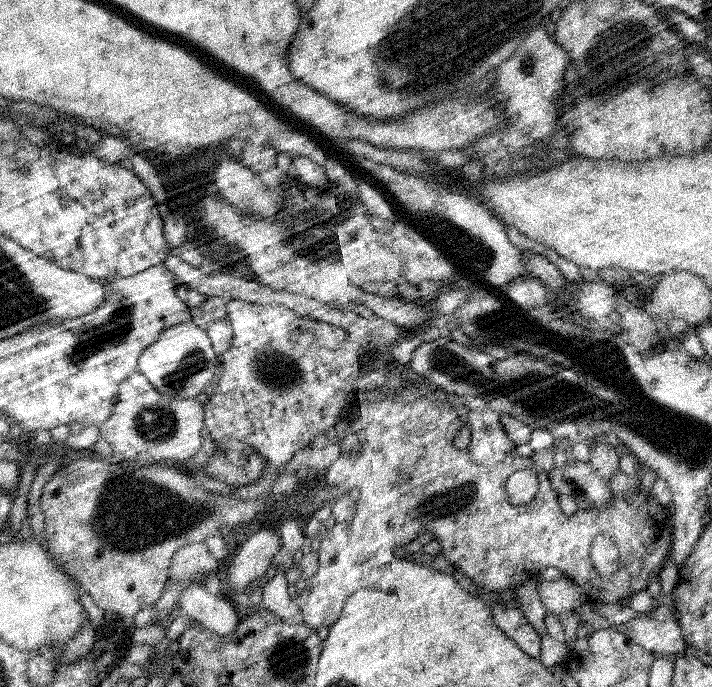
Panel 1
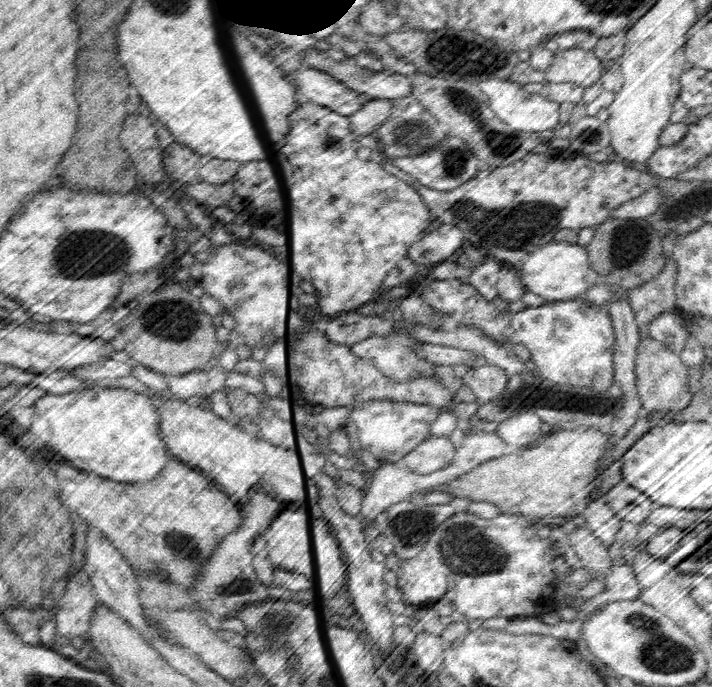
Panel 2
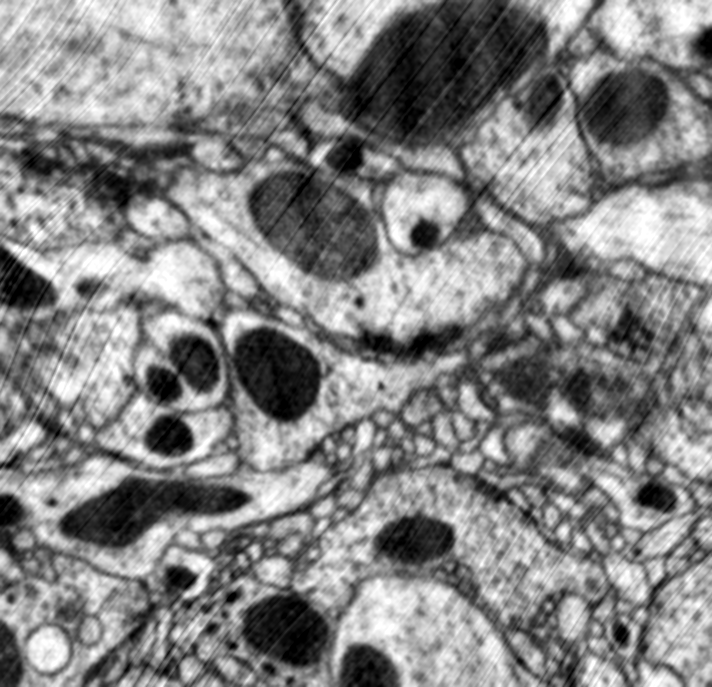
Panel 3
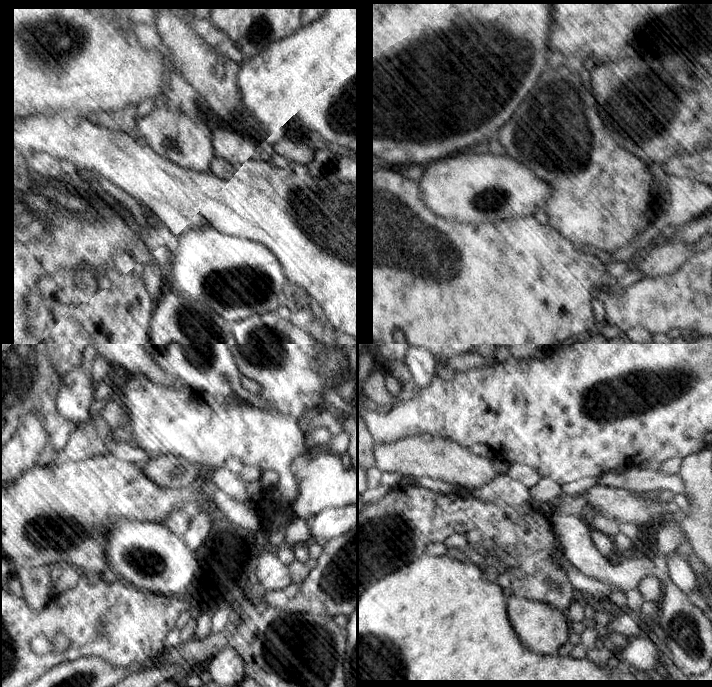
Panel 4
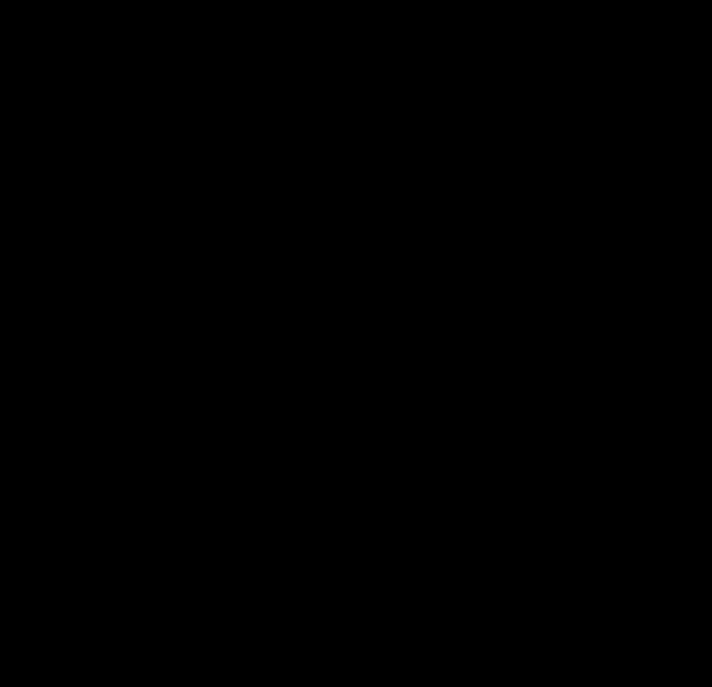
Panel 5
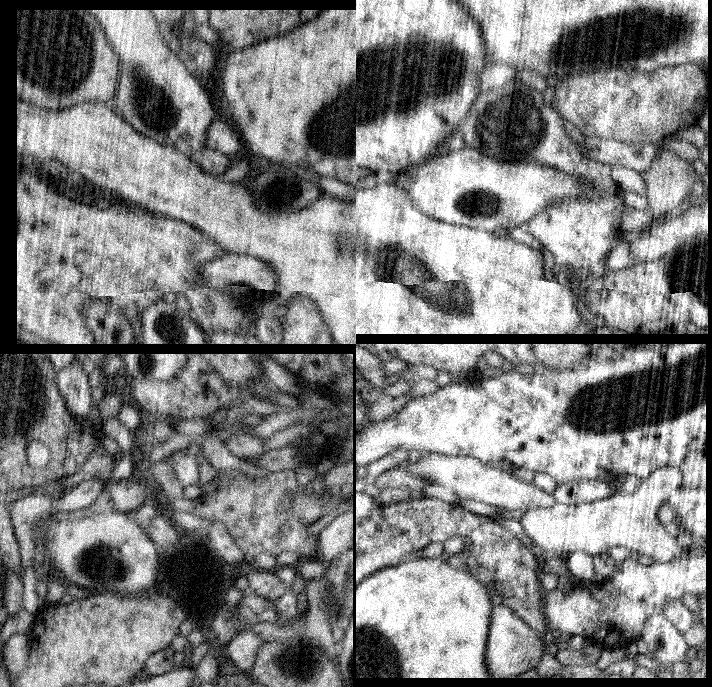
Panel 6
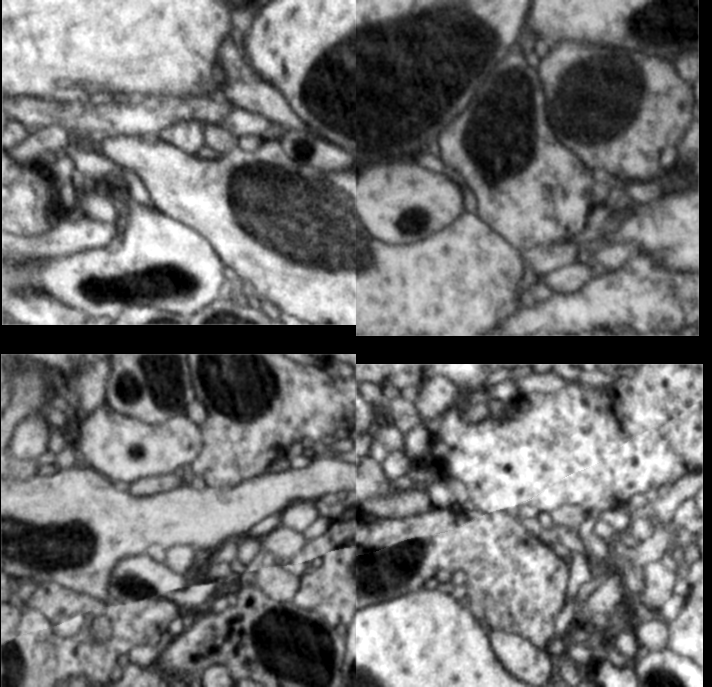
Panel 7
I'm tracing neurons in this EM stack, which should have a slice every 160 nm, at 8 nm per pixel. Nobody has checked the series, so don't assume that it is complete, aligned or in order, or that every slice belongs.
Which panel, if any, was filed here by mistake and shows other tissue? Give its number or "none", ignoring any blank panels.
2

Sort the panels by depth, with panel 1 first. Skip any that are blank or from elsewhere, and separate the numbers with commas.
1, 3, 7, 4, 6

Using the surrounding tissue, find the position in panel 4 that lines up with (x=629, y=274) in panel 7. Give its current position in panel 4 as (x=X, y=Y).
(x=689, y=269)

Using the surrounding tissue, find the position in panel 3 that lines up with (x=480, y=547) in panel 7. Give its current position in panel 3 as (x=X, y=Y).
(x=481, y=535)

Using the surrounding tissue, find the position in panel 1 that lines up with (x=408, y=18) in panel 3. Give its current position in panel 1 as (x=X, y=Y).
(x=375, y=34)

